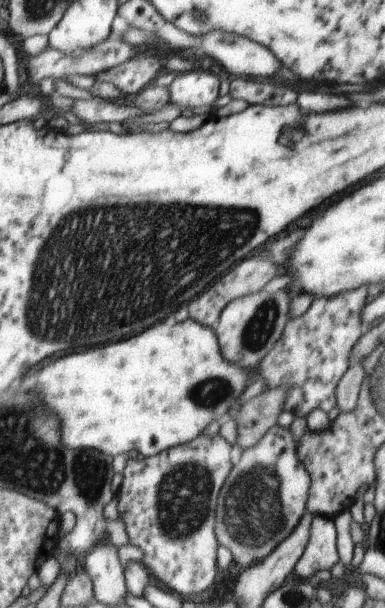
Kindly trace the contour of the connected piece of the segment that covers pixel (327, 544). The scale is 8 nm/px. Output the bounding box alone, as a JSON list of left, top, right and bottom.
[292,517,340,580]

